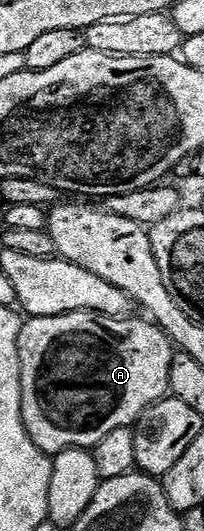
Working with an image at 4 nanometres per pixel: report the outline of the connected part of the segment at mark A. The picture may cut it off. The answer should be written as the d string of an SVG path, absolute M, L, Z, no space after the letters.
M68 312L62 316L34 316L22 323L21 333L17 339L19 366L21 367L21 417L31 442L35 442L35 446L39 446L39 450L43 450L46 454L56 454L68 448L91 450L106 434L111 434L111 430L132 428L152 404L164 400L170 395L169 379L175 351L173 341L152 319L129 319L125 316L104 316L101 312Z

